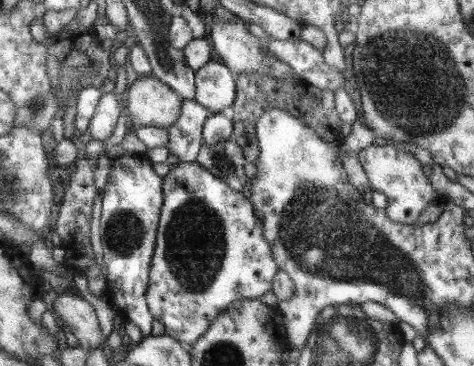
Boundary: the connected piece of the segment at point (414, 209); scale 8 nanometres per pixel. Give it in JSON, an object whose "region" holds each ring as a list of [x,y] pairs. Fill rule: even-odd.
{"region":[[[373,143],[359,151],[358,158],[373,191],[379,190],[387,196],[387,207],[384,211],[392,221],[412,225],[419,218],[421,212],[425,210],[425,207],[429,205],[434,193],[437,193],[428,180],[429,176],[425,176],[423,173],[422,164],[405,150],[397,150],[394,146],[379,146]]]}

